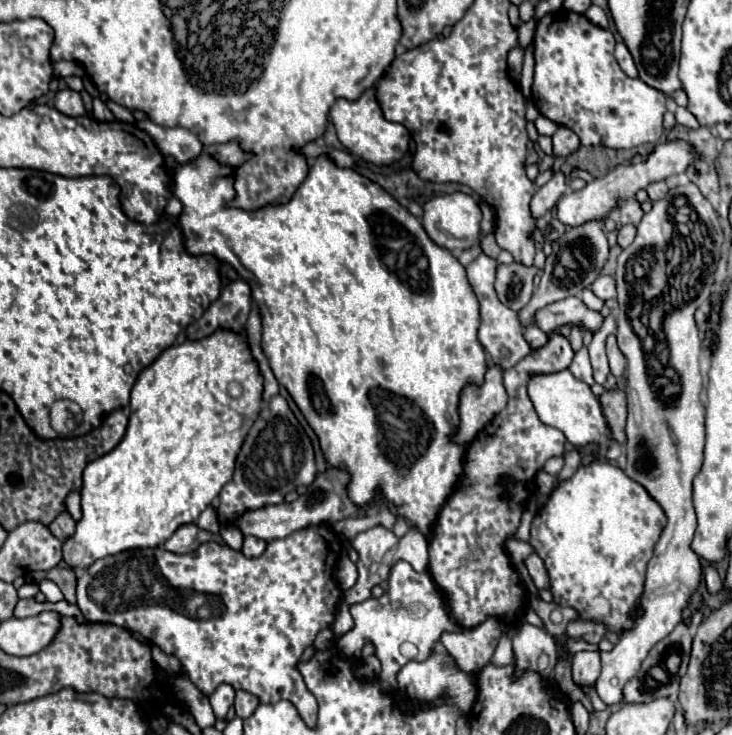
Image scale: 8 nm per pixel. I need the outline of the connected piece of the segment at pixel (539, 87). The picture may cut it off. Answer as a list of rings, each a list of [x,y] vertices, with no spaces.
[[[573,11],[547,13],[543,21],[537,21],[535,37],[535,73],[533,73],[533,95],[537,99],[537,109],[543,117],[553,123],[571,129],[581,145],[603,145],[613,149],[631,149],[645,143],[655,143],[663,133],[663,113],[665,113],[665,95],[641,79],[627,77],[619,63],[615,61],[615,37],[609,29],[593,25],[585,15]]]

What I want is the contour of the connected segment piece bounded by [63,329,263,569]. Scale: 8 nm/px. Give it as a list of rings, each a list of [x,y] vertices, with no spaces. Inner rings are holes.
[[[217,329],[215,333],[199,339],[199,341],[183,341],[181,345],[171,345],[167,347],[147,369],[143,369],[139,373],[139,379],[131,391],[131,403],[129,403],[129,427],[127,427],[127,433],[125,437],[121,439],[121,443],[107,455],[91,461],[87,467],[85,467],[85,473],[83,473],[83,489],[81,489],[81,507],[83,507],[83,519],[77,523],[77,531],[75,535],[63,543],[63,559],[69,567],[89,567],[93,561],[101,559],[101,557],[107,557],[107,555],[115,555],[119,551],[127,551],[127,549],[145,549],[145,547],[159,547],[161,543],[165,543],[177,527],[181,525],[187,525],[187,523],[193,523],[213,501],[215,497],[219,495],[221,487],[225,483],[231,481],[233,477],[233,469],[235,469],[235,459],[237,459],[237,453],[243,445],[243,439],[245,435],[249,433],[251,425],[255,423],[255,419],[259,417],[261,413],[261,407],[263,407],[263,375],[259,371],[259,363],[253,359],[251,355],[251,347],[249,347],[249,341],[247,341],[247,335],[245,333],[235,333],[235,331],[229,331],[229,329]],[[229,381],[239,381],[243,385],[243,397],[241,399],[231,399],[227,395],[227,383]]]

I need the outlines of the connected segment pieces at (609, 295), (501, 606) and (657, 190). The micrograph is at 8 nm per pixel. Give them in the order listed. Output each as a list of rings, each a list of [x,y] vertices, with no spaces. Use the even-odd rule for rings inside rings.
[[[607,275],[597,277],[597,279],[593,281],[593,285],[591,285],[591,291],[593,291],[599,299],[603,299],[603,301],[613,299],[613,297],[617,295],[617,293],[615,293],[615,279],[613,279],[613,277],[607,277]]]
[[[555,329],[555,333],[549,333],[549,341],[547,341],[547,345],[543,345],[543,349],[531,351],[527,357],[523,357],[523,361],[519,361],[515,367],[511,367],[503,373],[503,383],[505,383],[505,389],[509,395],[509,403],[469,445],[467,459],[465,459],[465,475],[461,479],[461,485],[447,499],[447,503],[435,523],[433,537],[429,541],[429,571],[431,571],[437,587],[447,595],[453,615],[459,619],[459,623],[463,627],[473,629],[473,627],[481,625],[487,617],[499,617],[505,623],[519,621],[517,613],[523,609],[527,595],[525,595],[525,587],[523,587],[517,571],[511,565],[511,559],[503,551],[503,543],[505,543],[505,539],[509,539],[515,533],[519,519],[521,519],[523,503],[535,493],[533,481],[535,481],[535,475],[541,469],[541,465],[551,457],[561,457],[565,451],[565,435],[559,429],[541,423],[541,419],[537,417],[537,413],[531,405],[531,399],[527,395],[527,379],[533,373],[555,373],[555,371],[567,369],[573,361],[573,355],[575,353],[571,349],[569,339],[559,329]],[[505,473],[509,473],[515,479],[515,483],[501,485],[501,477]]]
[[[657,181],[657,183],[651,183],[645,191],[647,191],[647,195],[649,195],[651,201],[659,201],[659,199],[665,197],[665,193],[669,191],[669,187],[667,187],[665,181]]]

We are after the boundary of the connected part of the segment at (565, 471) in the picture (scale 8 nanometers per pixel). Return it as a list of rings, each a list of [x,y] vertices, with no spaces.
[[[571,449],[571,451],[567,451],[565,455],[563,455],[563,459],[565,459],[565,467],[561,469],[561,479],[569,479],[571,477],[571,473],[575,473],[577,471],[577,467],[581,465],[581,455],[579,455],[579,451],[577,449]]]

